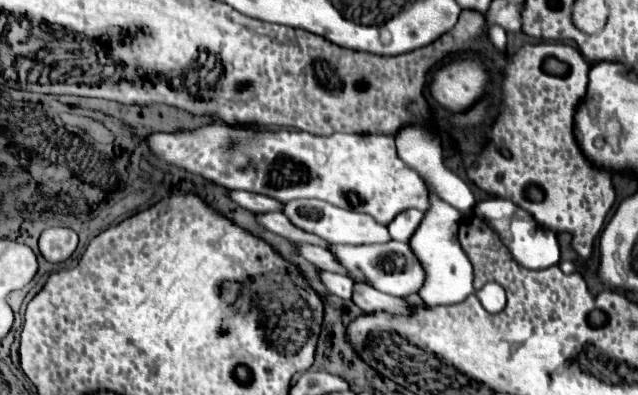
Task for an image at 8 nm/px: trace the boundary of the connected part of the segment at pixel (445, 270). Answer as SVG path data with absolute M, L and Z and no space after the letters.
M433 192L429 194L429 204L431 204L429 210L425 212L419 228L415 230L415 234L409 240L413 254L419 258L421 266L425 270L425 282L419 288L419 296L429 306L457 304L457 302L463 302L473 292L473 268L457 240L461 212L457 208L453 208L451 204L443 202Z

